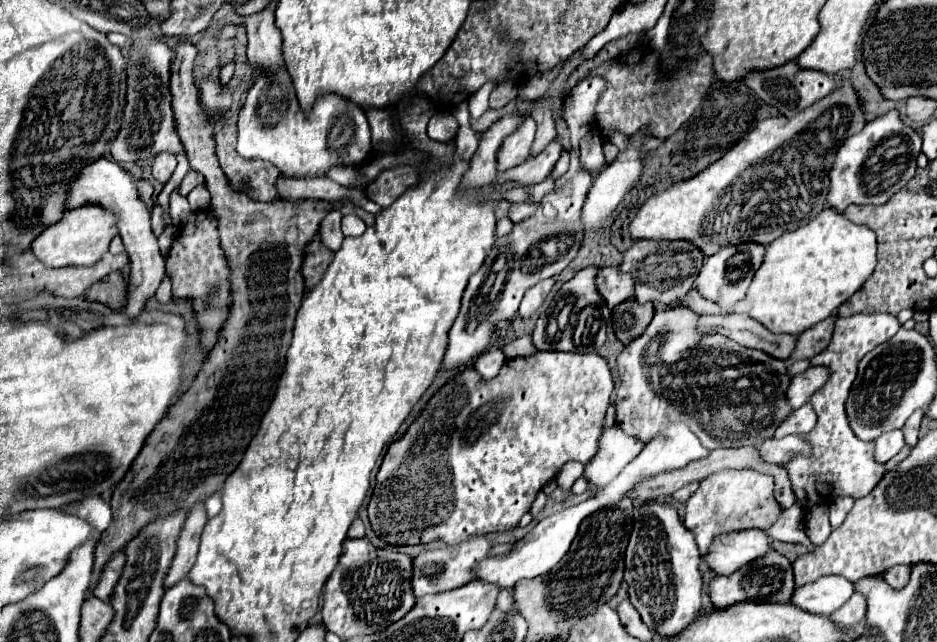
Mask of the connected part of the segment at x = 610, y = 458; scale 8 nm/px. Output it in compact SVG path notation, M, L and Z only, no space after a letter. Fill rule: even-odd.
M620 428L602 430L602 440L598 440L598 452L594 460L584 466L584 478L592 486L604 486L620 474L620 470L640 454L644 442L626 436Z

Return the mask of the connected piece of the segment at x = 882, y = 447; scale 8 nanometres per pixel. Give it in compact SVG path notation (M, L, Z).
M892 430L892 432L886 432L886 434L878 436L878 440L874 444L876 444L874 460L884 464L884 462L888 462L892 456L896 456L902 450L904 436L902 436L900 430Z

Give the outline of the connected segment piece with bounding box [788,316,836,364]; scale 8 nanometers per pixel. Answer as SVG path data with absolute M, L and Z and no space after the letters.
M834 316L822 320L820 324L816 324L814 328L802 332L796 340L796 346L788 358L788 362L796 362L796 360L808 360L812 356L816 356L818 352L822 352L832 338L832 330L834 330Z

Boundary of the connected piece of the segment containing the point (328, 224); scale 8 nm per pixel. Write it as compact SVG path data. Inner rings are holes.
M332 210L324 220L322 220L322 226L320 226L320 238L324 242L324 246L328 246L330 250L338 250L342 240L344 240L344 234L340 230L340 218L342 214L338 214L336 210Z

